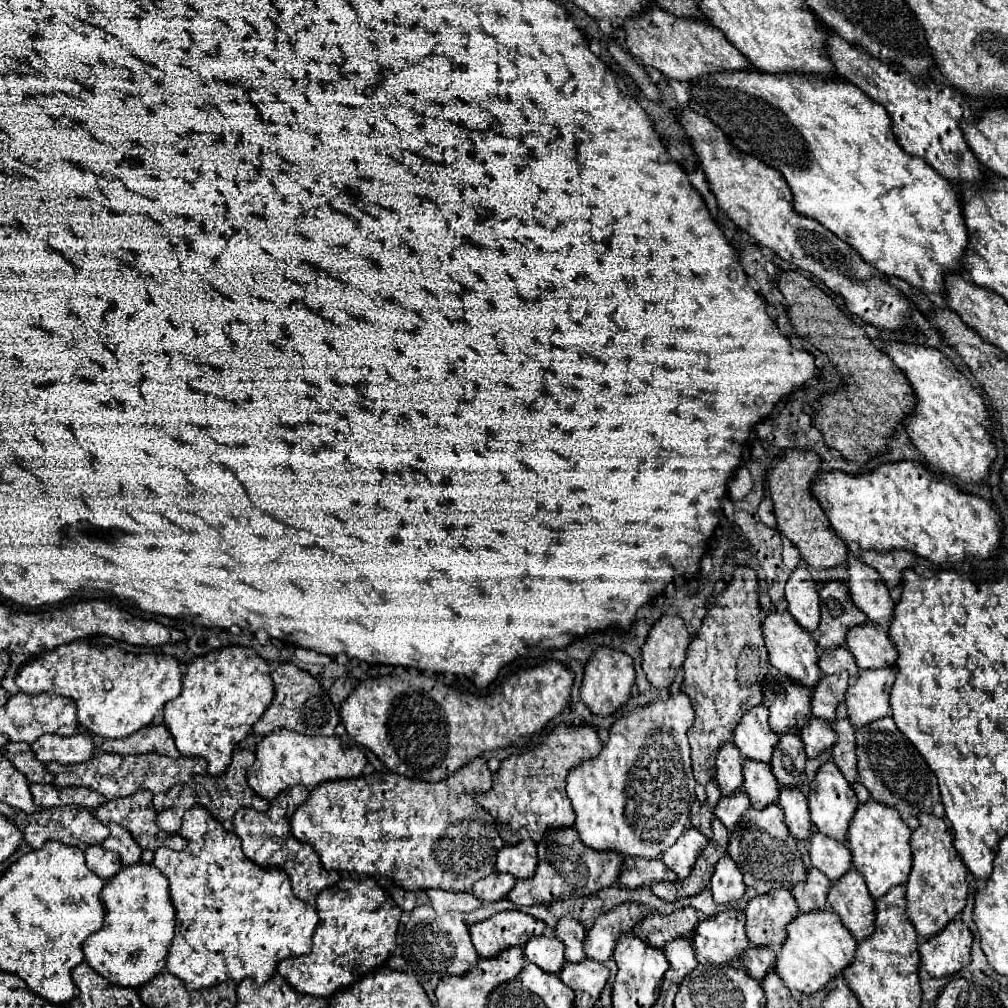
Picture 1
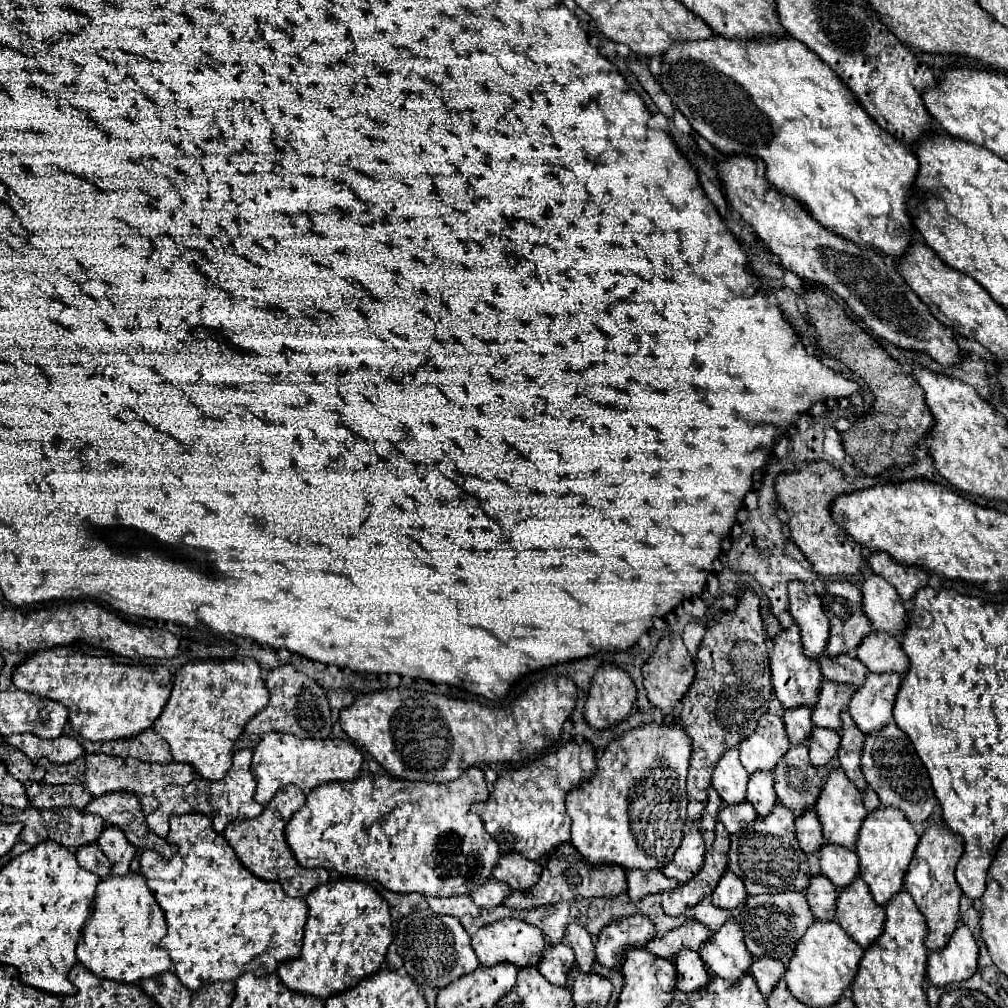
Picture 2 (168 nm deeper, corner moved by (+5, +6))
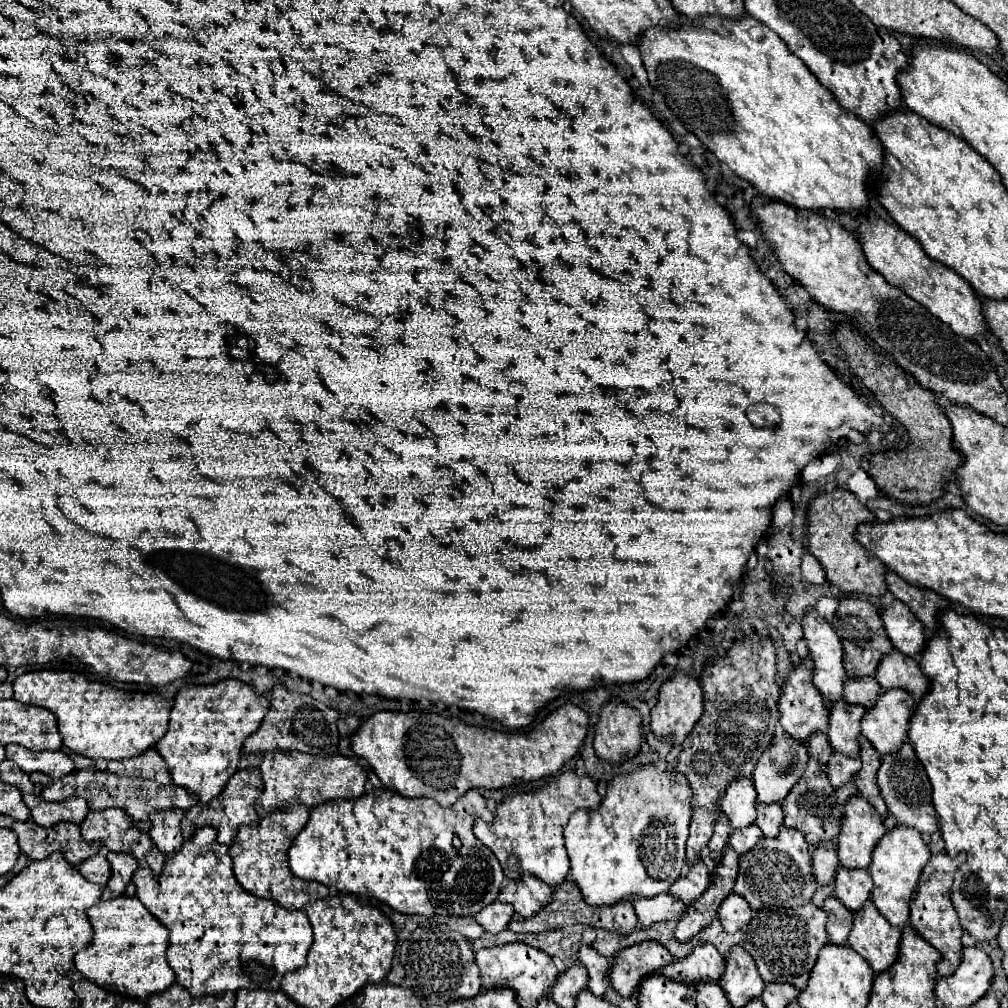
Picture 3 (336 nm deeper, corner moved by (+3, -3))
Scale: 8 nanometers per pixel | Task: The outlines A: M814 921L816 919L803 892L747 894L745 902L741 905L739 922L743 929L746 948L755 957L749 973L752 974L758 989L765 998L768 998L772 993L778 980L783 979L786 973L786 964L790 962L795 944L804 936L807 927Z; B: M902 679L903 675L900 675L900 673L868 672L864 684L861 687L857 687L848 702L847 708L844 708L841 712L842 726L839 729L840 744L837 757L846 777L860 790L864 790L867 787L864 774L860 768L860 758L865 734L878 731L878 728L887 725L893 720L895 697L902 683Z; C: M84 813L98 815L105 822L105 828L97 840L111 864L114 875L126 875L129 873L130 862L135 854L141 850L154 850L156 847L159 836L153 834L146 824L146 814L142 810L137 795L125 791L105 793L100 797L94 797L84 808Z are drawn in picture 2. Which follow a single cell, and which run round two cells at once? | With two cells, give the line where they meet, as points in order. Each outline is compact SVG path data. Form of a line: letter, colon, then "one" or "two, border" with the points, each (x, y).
A: two, border (755, 958), (766, 955), (778, 958), (785, 964)
B: two, border (847, 708), (850, 718), (855, 725), (865, 733)
C: two, border (105, 824), (117, 826), (139, 851)

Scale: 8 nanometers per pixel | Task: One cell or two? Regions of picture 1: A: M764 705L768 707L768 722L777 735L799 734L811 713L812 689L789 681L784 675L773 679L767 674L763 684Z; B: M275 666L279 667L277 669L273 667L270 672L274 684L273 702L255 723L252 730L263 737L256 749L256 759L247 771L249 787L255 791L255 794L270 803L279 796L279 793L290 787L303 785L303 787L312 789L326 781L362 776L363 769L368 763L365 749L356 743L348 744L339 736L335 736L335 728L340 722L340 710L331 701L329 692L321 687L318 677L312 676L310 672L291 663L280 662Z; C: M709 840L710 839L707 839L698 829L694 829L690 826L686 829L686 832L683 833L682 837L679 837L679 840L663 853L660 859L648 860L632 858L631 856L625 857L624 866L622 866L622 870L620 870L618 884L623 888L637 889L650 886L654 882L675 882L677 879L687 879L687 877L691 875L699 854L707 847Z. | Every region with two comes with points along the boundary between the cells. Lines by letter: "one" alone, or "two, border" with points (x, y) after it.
A: one
B: two, border (263, 736), (277, 728), (289, 728), (306, 735), (334, 736)
C: two, border (662, 858), (662, 862), (677, 878)

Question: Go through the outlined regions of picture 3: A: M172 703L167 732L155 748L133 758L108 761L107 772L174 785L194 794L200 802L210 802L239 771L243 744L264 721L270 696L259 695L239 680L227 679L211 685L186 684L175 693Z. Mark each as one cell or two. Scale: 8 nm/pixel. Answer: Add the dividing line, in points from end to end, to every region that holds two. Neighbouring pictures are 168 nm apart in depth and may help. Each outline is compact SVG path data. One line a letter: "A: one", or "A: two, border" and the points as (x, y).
A: two, border (155, 748), (165, 761), (173, 784)

